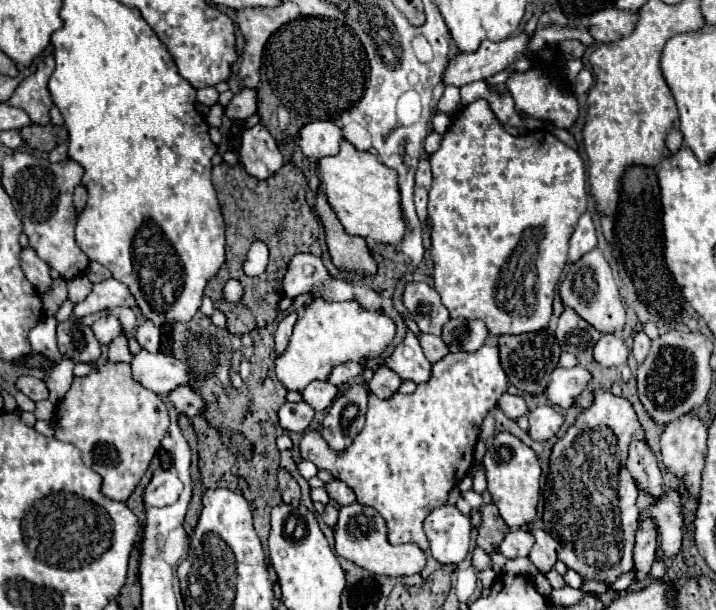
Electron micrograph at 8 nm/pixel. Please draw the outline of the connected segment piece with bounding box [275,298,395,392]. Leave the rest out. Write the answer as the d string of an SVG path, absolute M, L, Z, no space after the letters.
M315 298L297 320L287 352L275 360L275 372L287 390L301 392L313 380L327 380L331 368L337 364L381 356L381 352L391 344L393 336L395 336L395 324L381 312L367 312L357 302L323 302L321 298Z

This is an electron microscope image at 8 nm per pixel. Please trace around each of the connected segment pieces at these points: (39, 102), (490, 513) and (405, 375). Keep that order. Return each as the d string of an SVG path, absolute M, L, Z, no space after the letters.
M53 56L43 58L39 68L31 76L27 76L19 82L19 86L15 88L13 96L7 102L11 106L23 108L29 114L31 122L39 124L39 126L45 126L51 122L49 110L53 106L53 100L47 90L47 80L49 80L53 68L55 68L55 58Z
M487 504L481 508L481 526L479 526L479 536L477 536L477 544L491 554L493 546L497 546L505 534L509 532L509 526L505 524L505 520L499 516L497 506L495 504Z
M407 330L405 340L393 348L393 352L383 360L383 364L397 372L401 380L413 380L415 384L427 382L431 376L431 364L423 356L419 340L411 330Z

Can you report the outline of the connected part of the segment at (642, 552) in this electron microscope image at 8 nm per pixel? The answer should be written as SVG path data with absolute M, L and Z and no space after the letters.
M645 520L645 524L639 524L637 540L635 540L633 560L637 568L637 580L643 580L649 574L655 556L657 556L657 532L653 532L653 524Z

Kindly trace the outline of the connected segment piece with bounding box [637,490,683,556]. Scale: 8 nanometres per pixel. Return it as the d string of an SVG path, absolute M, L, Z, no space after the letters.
M639 492L637 506L641 516L651 514L657 520L657 532L661 538L661 550L665 556L675 556L681 550L681 534L683 534L683 518L681 518L681 504L677 492L665 492L661 500L653 500Z

